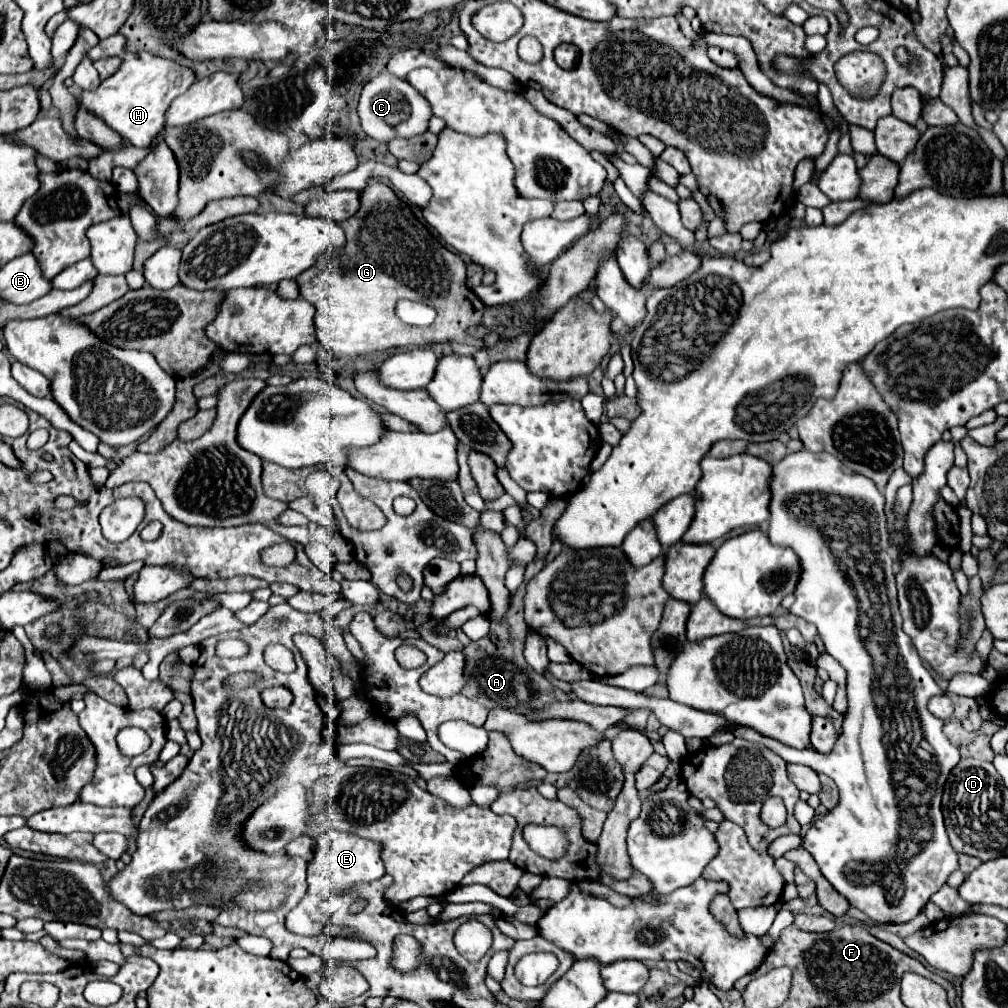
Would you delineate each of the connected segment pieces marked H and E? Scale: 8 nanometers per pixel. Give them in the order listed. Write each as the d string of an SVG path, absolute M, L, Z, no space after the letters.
M126 52L126 58L120 70L106 78L98 90L82 92L78 98L84 108L100 116L112 130L116 130L122 138L130 140L138 148L150 146L150 142L164 128L166 110L172 100L186 92L196 82L196 74L192 68L182 66L174 60L160 58L152 52Z
M328 830L316 838L314 858L308 862L308 886L310 890L302 898L302 902L286 916L286 926L294 934L316 936L324 930L330 916L342 906L342 892L356 882L378 880L386 874L384 862L380 858L382 844L374 840L364 840L360 836L352 836L350 832Z

